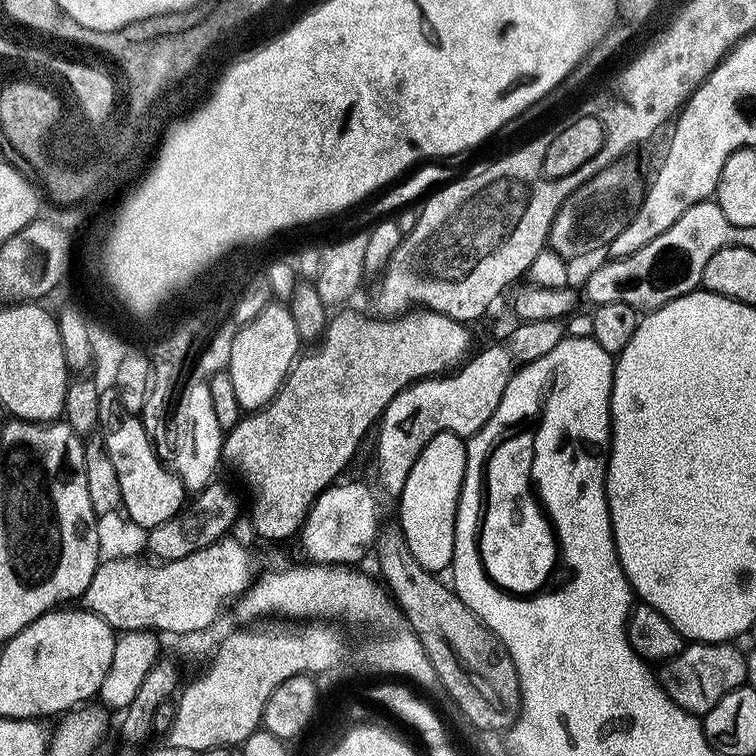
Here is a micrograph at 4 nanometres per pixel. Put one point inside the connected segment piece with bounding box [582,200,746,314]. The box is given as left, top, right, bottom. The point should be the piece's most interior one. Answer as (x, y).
(670, 267)

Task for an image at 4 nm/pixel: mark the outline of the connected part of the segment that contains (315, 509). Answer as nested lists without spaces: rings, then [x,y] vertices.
[[[337,483],[328,488],[324,494],[318,497],[308,512],[308,518],[304,527],[298,533],[300,548],[305,552],[307,559],[313,564],[343,564],[356,566],[364,555],[369,555],[370,549],[376,543],[376,535],[380,533],[382,519],[380,520],[380,496],[368,484],[344,484]]]

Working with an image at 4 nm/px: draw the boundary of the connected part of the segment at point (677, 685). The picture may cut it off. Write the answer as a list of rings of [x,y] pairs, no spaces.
[[[732,642],[723,644],[689,643],[672,660],[659,669],[658,679],[664,688],[664,693],[682,710],[692,713],[697,718],[703,718],[713,708],[730,694],[730,690],[743,688],[747,678],[747,655],[736,649]]]

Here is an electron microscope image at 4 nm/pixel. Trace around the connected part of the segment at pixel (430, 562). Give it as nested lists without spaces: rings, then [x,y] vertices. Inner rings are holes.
[[[439,432],[423,447],[398,497],[398,523],[410,552],[427,572],[443,573],[451,567],[456,537],[456,514],[468,462],[465,441],[453,432]]]

